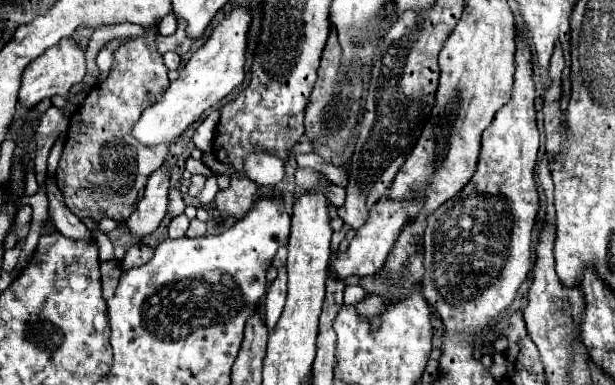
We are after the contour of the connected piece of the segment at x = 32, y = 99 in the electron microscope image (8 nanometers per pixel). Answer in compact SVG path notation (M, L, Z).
M65 37L63 41L59 41L59 45L47 49L47 53L43 53L41 57L37 57L31 65L27 65L25 73L23 73L23 81L21 81L21 91L19 91L19 103L25 109L35 107L39 101L43 101L45 97L53 97L53 95L61 95L67 99L69 89L83 81L85 75L85 51L69 37Z

